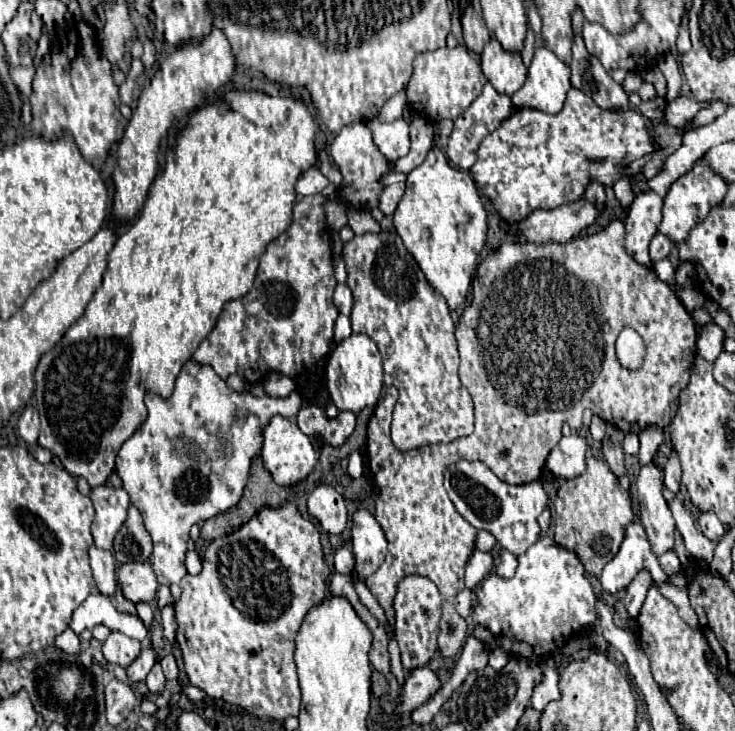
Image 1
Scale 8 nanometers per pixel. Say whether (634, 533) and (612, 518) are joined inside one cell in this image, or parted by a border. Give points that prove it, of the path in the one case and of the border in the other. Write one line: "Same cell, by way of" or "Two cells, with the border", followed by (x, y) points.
Two cells, with the border (599, 579), (600, 573), (602, 573), (607, 562), (610, 562), (619, 551), (624, 536), (624, 525), (637, 518)

